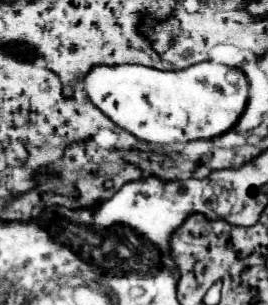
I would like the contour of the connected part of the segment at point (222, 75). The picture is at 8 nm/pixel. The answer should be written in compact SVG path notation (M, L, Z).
M199 62L183 70L157 70L139 64L93 66L79 76L89 100L119 128L139 140L175 144L225 134L243 114L249 98L247 76L239 68Z

